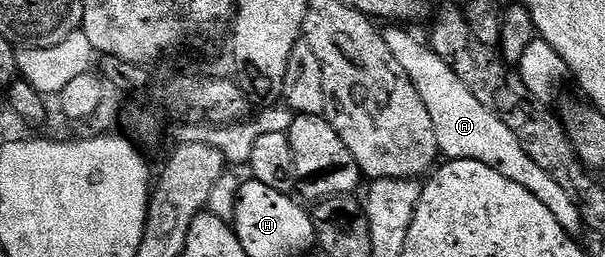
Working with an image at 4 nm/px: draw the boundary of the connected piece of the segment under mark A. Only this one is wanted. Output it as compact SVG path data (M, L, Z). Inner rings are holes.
M405 28L387 29L390 30L385 30L384 36L388 51L396 55L396 63L404 67L416 91L420 91L420 99L424 99L428 115L432 115L432 127L436 127L439 154L452 161L484 163L492 167L492 171L500 171L504 179L512 179L512 183L520 183L524 191L532 191L532 195L536 195L536 199L540 199L540 203L544 203L544 207L552 211L556 223L560 223L560 227L564 227L570 237L581 238L584 226L576 203L572 203L568 191L564 191L564 187L560 187L560 183L556 183L556 179L552 179L552 175L548 175L548 171L539 167L532 155L528 155L528 151L520 147L520 139L516 139L516 135L512 135L512 131L504 127L500 118L488 111L488 107L484 107L484 103L480 103L480 99L476 99L476 95L472 95L468 87L464 87L456 71L452 71L452 67L448 67L448 63L444 63L444 59L440 59L440 55L436 55L429 44L422 42L421 45L412 34L402 30Z

